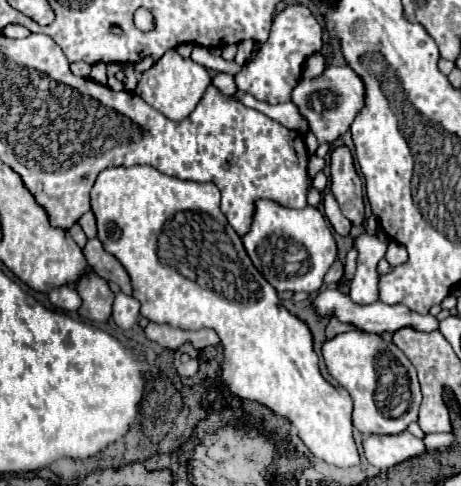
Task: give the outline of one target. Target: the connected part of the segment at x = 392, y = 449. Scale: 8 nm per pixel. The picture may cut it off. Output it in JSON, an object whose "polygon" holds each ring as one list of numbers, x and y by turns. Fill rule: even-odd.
{"polygon":[[410,432,398,436,364,436,364,454,372,466,388,470,404,460,426,454,426,446]]}

